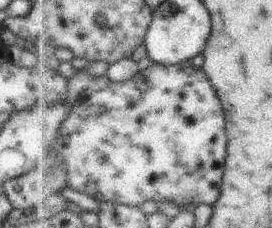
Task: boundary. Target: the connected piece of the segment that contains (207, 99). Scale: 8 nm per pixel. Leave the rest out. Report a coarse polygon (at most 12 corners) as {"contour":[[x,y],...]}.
{"contour":[[192,60],[82,91],[55,144],[100,203],[215,206],[225,108]]}

